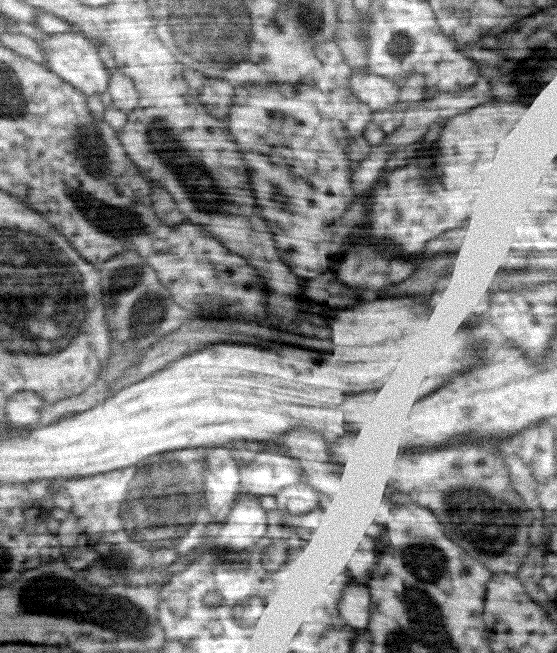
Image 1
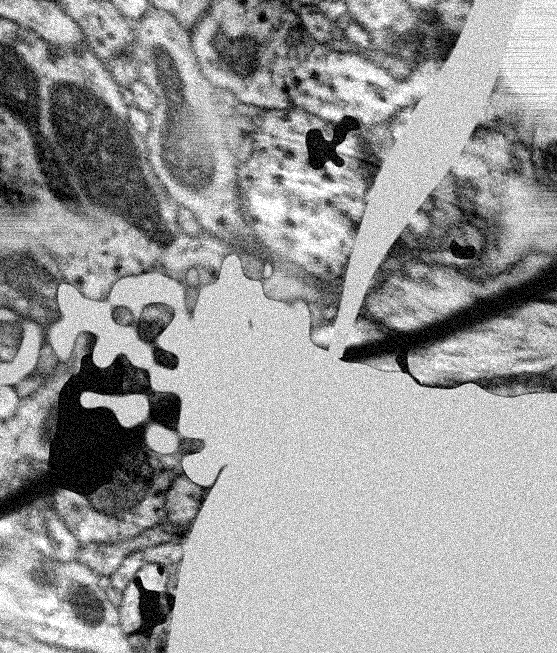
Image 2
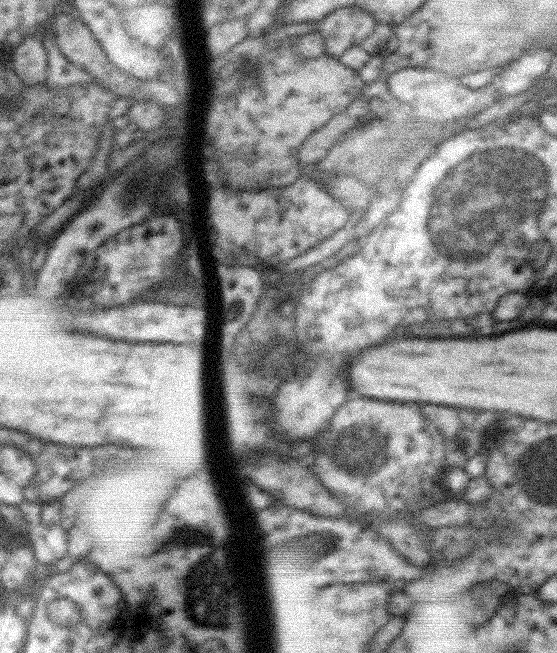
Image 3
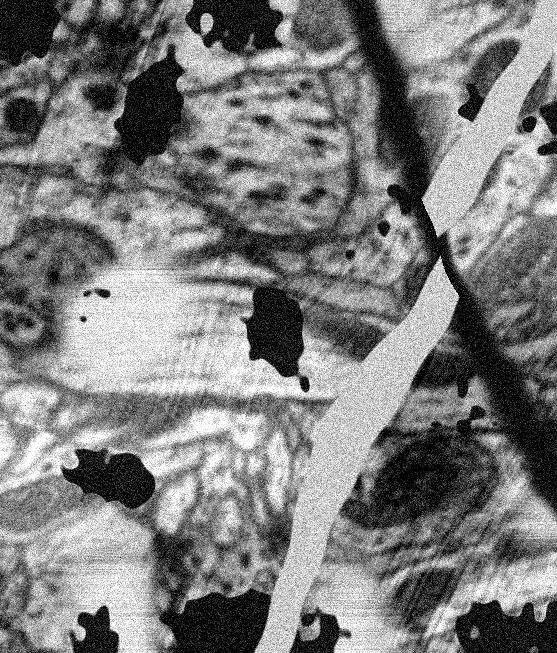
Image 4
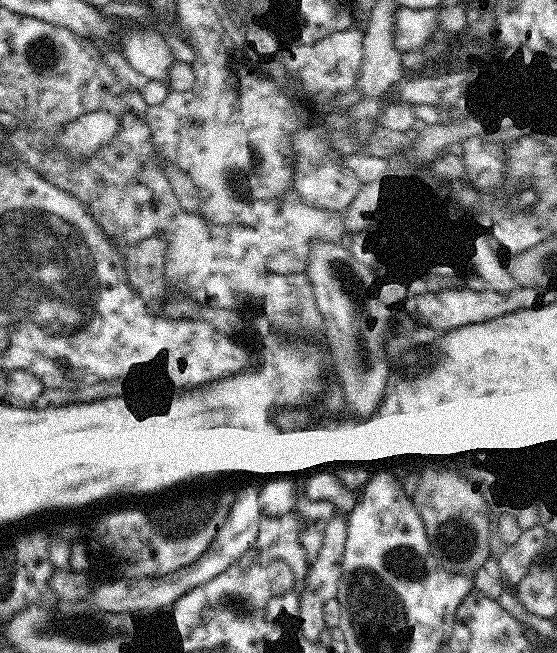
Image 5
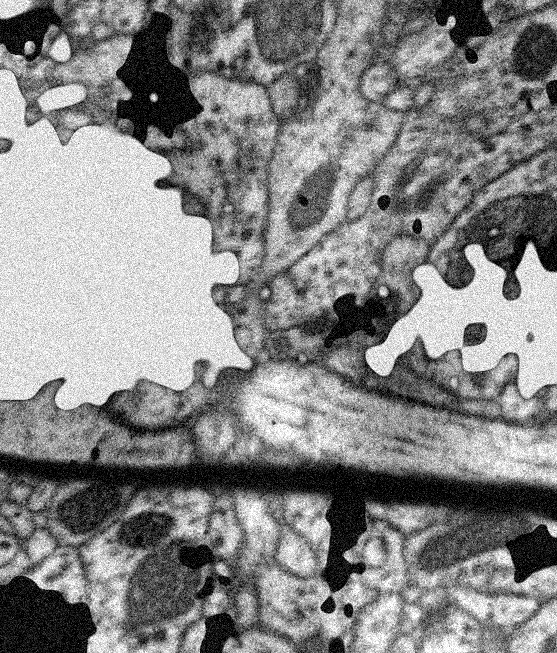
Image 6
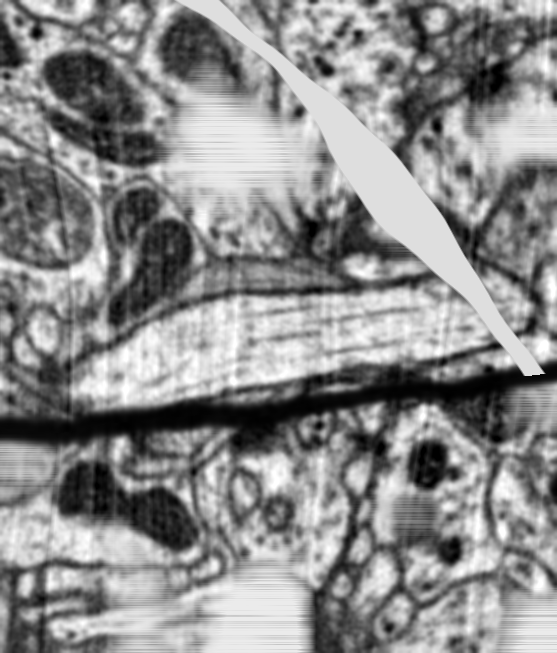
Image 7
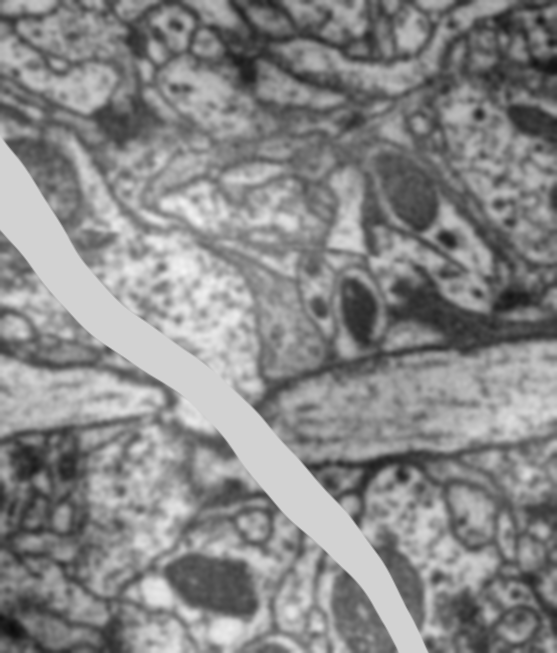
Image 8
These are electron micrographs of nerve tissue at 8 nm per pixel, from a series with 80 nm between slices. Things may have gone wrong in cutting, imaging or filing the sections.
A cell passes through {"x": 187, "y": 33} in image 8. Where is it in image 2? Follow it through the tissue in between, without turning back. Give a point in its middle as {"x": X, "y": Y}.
{"x": 42, "y": 15}

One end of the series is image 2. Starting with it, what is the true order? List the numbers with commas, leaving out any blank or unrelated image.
2, 4, 7, 1, 6, 5, 3, 8

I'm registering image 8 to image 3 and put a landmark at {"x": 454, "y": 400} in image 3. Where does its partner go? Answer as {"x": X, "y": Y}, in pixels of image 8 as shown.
{"x": 72, "y": 423}

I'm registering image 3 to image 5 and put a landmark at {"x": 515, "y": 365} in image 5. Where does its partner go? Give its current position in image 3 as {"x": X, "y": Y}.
{"x": 52, "y": 390}

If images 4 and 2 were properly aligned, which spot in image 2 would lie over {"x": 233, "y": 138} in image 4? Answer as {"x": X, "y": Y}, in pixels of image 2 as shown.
{"x": 326, "y": 172}

